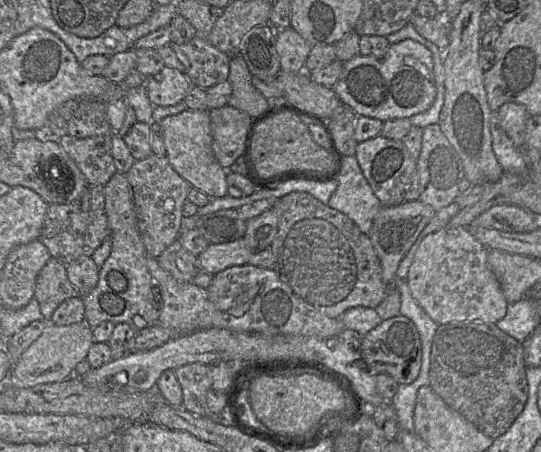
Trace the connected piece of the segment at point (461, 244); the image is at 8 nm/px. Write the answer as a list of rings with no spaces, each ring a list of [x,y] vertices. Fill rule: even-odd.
[[[446,226],[428,234],[421,241],[408,270],[406,282],[410,288],[412,297],[424,309],[427,315],[438,325],[447,324],[449,322],[484,322],[495,324],[497,321],[503,319],[506,315],[508,302],[504,296],[499,281],[487,263],[487,254],[488,249],[473,236],[469,227]]]

